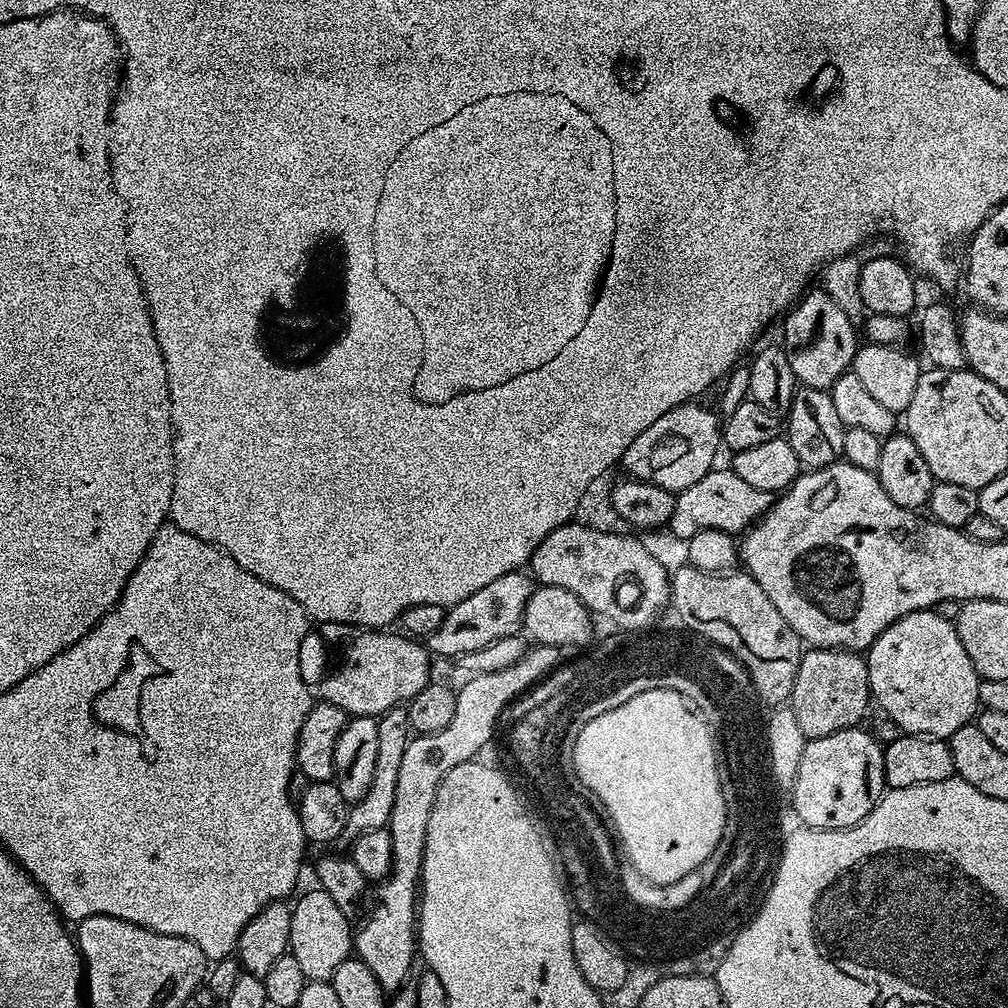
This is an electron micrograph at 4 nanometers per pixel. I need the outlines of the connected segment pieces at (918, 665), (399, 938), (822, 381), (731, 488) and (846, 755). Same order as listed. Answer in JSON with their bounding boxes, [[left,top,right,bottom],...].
[[867,610,982,738],[354,646,562,994],[782,289,859,389],[667,467,774,542],[790,729,884,828]]

